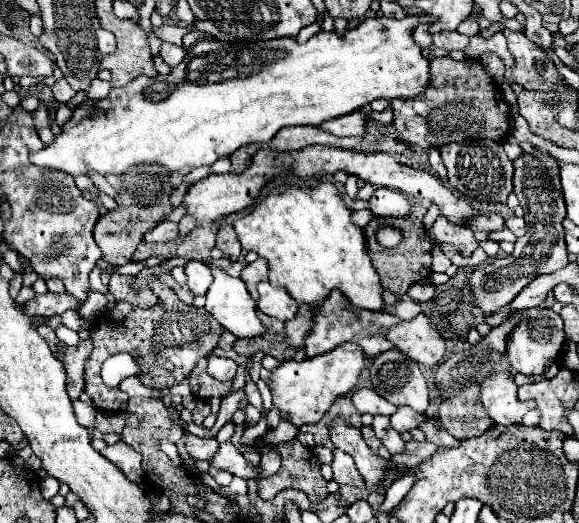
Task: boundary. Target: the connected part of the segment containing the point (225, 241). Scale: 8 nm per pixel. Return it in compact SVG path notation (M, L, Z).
M222 225L220 227L220 231L218 231L218 235L216 235L216 247L222 251L222 253L226 253L226 255L230 255L232 259L238 259L242 253L242 249L240 249L240 243L238 243L238 237L236 237L236 231L234 231L234 227L232 225Z

